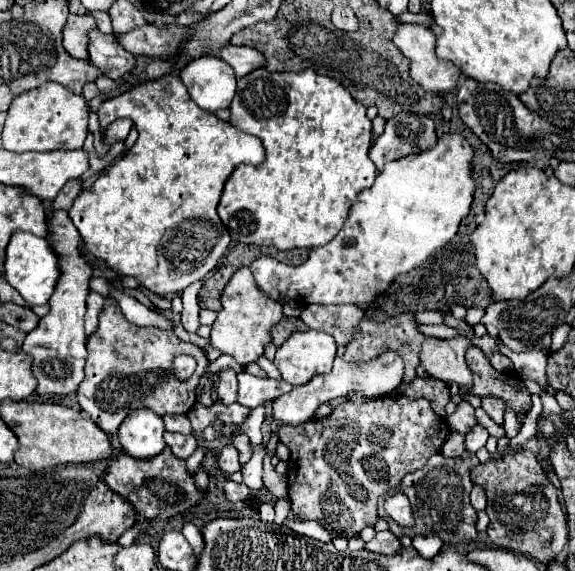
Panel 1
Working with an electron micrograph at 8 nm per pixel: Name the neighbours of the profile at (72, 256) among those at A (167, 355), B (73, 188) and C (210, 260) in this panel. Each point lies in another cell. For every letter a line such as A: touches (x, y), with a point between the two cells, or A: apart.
A: touches (84, 364)
B: touches (60, 209)
C: touches (76, 229)

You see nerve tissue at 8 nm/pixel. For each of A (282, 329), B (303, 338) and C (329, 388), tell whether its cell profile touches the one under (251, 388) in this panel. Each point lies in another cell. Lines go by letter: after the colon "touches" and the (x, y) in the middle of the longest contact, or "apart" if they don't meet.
A: apart
B: touches (287, 382)
C: touches (283, 393)

